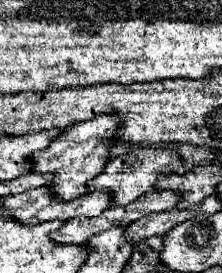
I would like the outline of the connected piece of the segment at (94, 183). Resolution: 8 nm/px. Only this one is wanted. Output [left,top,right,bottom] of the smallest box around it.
[88,148,182,206]

